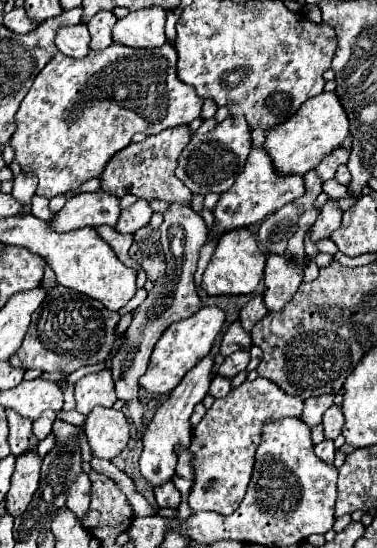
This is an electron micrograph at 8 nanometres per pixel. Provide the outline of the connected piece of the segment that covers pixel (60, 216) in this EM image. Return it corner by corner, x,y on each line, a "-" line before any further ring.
98,189
94,193
78,193
72,195
66,203
66,207
56,213
56,219
50,223
54,229
72,231
80,227
98,227
98,225
110,225
114,227
114,221
120,217
120,199
104,189

